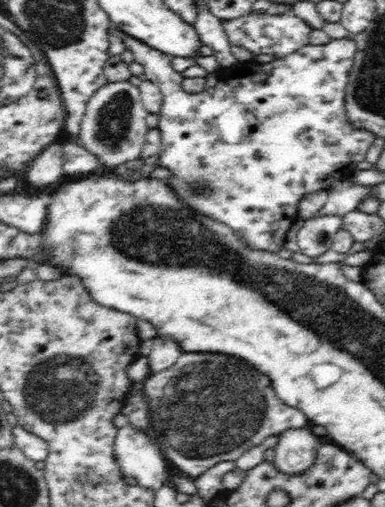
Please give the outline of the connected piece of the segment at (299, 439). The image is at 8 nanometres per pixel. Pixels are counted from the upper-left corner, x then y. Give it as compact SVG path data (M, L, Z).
M303 426L303 428L289 428L285 432L281 432L279 442L275 442L274 459L272 463L285 474L301 474L307 468L311 468L317 456L317 444L320 438L317 438L311 430L311 426Z

